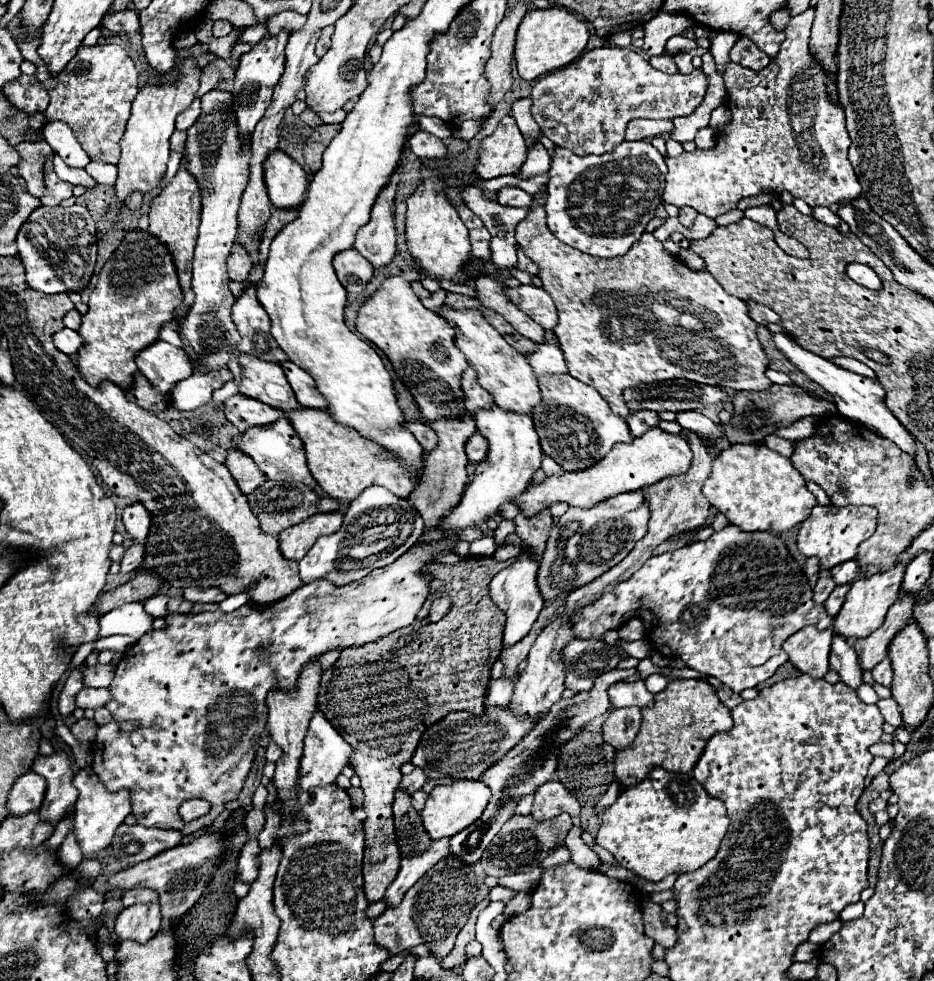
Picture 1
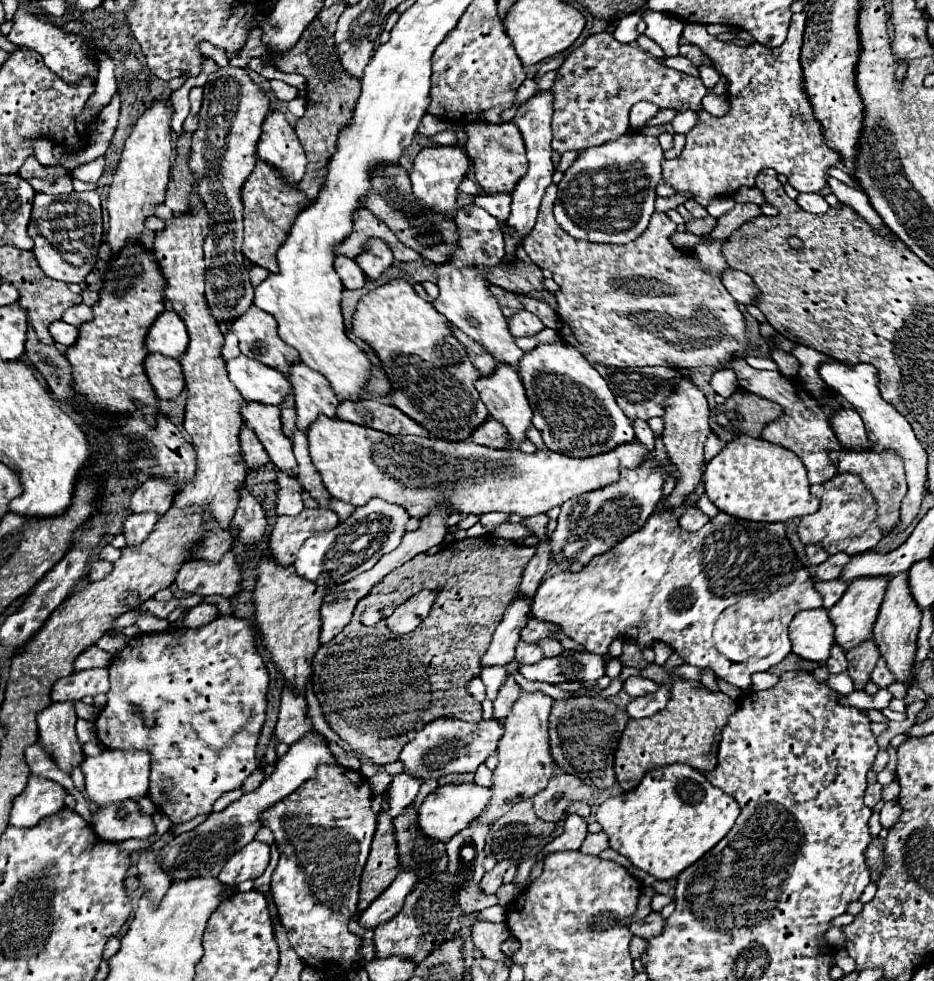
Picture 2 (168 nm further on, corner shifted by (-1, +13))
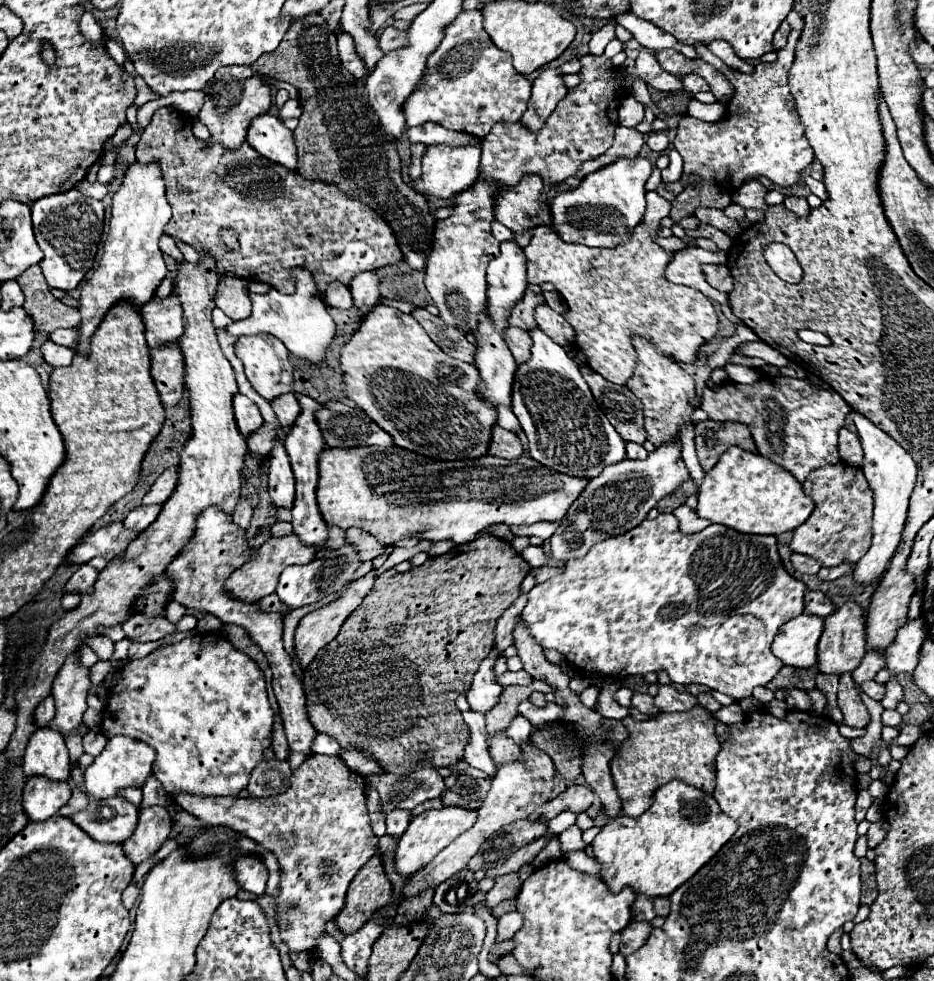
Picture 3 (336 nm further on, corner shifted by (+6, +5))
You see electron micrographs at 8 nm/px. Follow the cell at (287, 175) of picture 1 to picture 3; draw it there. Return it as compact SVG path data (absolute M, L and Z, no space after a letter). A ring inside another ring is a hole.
M264 113L252 119L246 141L266 159L280 163L290 171L296 169L294 133L284 125L280 117Z

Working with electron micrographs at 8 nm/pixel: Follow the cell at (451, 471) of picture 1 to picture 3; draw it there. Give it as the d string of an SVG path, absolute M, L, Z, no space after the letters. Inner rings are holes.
M370 571L366 577L362 577L362 579L358 579L356 583L352 583L352 585L348 587L348 591L346 591L340 599L336 599L336 601L330 603L330 605L324 605L324 607L320 607L320 609L310 611L308 615L304 615L304 617L300 619L298 629L296 629L296 635L294 635L294 653L296 653L296 659L298 659L298 663L300 663L300 669L306 669L308 663L312 663L312 659L316 657L316 653L318 653L324 645L328 645L328 643L338 635L338 631L340 631L344 619L364 601L364 597L368 595L368 591L370 591L370 587L372 587L374 581L376 581L374 571Z

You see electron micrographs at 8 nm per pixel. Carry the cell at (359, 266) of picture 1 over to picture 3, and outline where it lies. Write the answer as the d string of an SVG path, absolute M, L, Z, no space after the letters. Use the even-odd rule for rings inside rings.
M330 283L324 295L324 303L336 309L350 309L352 307L352 295L350 289L342 283Z

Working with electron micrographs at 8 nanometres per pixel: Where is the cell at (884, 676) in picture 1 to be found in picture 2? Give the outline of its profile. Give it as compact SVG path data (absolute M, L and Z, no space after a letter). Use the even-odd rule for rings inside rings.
M883 659L877 661L877 665L875 665L873 673L871 673L871 679L873 679L879 687L887 687L887 685L891 685L891 683L895 681L895 677L891 675L891 671L887 669L887 663L885 663Z

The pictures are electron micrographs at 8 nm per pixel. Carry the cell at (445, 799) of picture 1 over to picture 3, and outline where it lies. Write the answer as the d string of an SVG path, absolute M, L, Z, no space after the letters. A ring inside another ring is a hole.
M442 807L442 809L430 809L420 815L416 815L406 833L398 839L398 847L394 851L394 865L396 871L402 877L412 877L416 871L420 871L424 865L428 865L444 847L448 847L458 835L468 831L476 823L476 811L460 809L460 807Z

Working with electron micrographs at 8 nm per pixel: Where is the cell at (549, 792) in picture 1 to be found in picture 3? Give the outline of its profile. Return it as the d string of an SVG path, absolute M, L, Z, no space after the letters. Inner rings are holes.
M572 785L564 793L560 793L556 799L546 801L542 807L532 811L528 817L530 821L550 821L552 817L560 815L562 811L572 811L572 813L582 813L594 803L594 793L588 785Z

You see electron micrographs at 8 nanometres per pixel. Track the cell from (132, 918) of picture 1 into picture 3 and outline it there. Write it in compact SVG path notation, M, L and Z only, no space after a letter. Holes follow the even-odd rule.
M154 805L140 809L138 827L134 835L124 843L124 853L130 857L134 865L138 865L144 859L152 857L162 847L170 831L172 831L172 819L166 807Z

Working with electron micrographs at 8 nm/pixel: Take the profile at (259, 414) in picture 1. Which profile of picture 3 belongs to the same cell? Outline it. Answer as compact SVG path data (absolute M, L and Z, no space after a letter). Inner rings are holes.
M276 443L270 453L270 475L268 475L268 493L276 507L292 509L294 503L294 475L290 467L288 453L282 443Z

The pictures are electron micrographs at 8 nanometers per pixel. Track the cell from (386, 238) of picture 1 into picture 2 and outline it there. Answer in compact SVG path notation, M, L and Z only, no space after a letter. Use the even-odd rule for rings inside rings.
M371 237L367 241L367 247L355 257L355 261L369 279L377 279L393 263L393 253L387 247L387 243L383 243L377 237Z

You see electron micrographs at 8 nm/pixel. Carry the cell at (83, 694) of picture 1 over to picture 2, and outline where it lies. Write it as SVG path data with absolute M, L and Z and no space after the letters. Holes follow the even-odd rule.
M87 669L71 673L59 679L51 691L53 701L79 701L85 695L99 695L109 691L109 673L107 669Z

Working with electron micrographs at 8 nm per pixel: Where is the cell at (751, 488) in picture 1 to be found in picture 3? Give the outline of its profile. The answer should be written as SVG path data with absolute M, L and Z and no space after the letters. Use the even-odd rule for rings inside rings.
M740 447L728 449L714 469L704 475L696 507L696 513L702 519L752 535L780 535L794 531L812 511L814 501L804 495L802 483L780 465L758 453L742 451Z

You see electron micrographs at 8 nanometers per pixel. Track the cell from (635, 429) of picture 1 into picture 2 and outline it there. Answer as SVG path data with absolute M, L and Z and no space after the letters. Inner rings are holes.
M633 421L633 429L635 429L635 437L637 437L647 449L655 449L655 433L651 431L649 423Z

